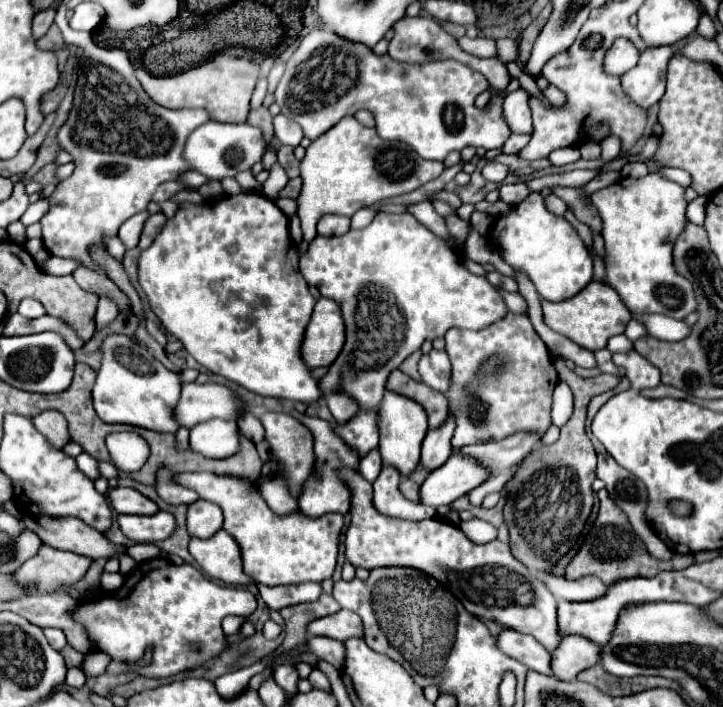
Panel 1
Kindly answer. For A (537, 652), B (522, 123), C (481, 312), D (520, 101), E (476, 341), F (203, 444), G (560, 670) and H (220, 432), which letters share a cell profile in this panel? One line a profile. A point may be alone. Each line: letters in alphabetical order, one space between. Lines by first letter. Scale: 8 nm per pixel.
A
B D
C
E
F H
G

